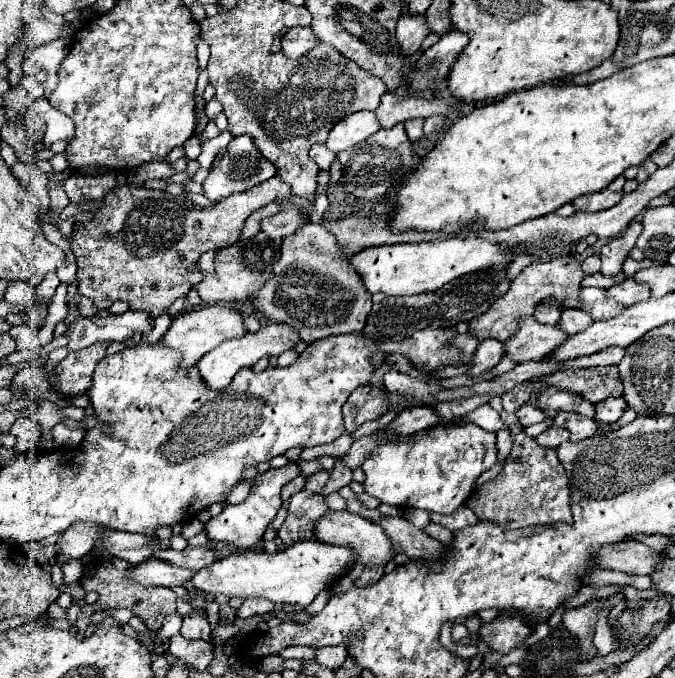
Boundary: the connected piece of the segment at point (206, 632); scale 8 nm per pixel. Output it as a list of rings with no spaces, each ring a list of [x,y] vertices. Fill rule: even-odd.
[[[191,612],[189,616],[185,616],[183,626],[181,626],[181,634],[189,640],[193,640],[193,638],[211,640],[211,630],[209,630],[207,616],[201,614],[201,612]]]

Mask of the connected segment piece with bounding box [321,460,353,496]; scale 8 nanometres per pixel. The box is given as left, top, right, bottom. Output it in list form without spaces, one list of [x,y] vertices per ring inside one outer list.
[[[337,460],[335,468],[331,470],[331,480],[325,484],[325,492],[321,492],[323,496],[331,494],[331,492],[339,492],[343,486],[347,486],[353,480],[353,474],[349,468],[345,468],[345,464],[341,460]]]

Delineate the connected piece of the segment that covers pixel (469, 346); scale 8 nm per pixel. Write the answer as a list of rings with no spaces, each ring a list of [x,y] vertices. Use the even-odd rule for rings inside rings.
[[[457,334],[453,338],[453,344],[461,350],[461,356],[463,356],[463,364],[469,364],[471,362],[471,356],[475,352],[475,348],[479,346],[479,340],[477,336],[469,336],[469,334]]]

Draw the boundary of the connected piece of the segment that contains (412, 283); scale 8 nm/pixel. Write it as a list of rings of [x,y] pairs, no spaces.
[[[449,238],[449,240],[433,240],[421,244],[385,244],[373,246],[357,252],[349,258],[357,274],[363,278],[367,292],[383,292],[387,296],[413,296],[405,292],[433,292],[443,284],[489,266],[501,266],[505,262],[505,254],[497,244],[481,238]]]

